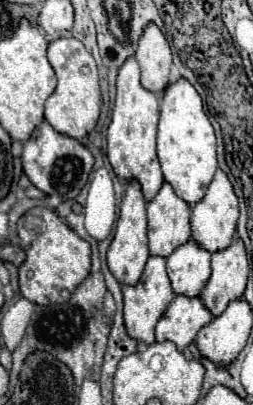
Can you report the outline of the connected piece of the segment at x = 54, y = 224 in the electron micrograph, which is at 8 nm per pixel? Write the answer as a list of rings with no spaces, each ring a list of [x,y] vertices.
[[[30,208],[22,214],[18,220],[18,238],[26,252],[26,260],[18,268],[22,298],[40,306],[66,302],[90,272],[90,244],[78,238],[76,232],[48,208]]]

